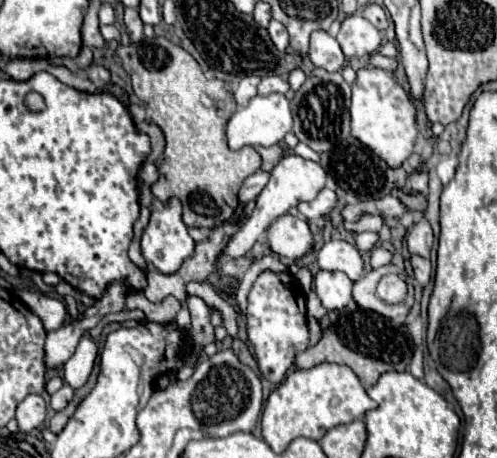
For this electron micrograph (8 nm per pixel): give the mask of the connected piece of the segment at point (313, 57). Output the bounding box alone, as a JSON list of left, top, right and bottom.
[308,31,346,71]

